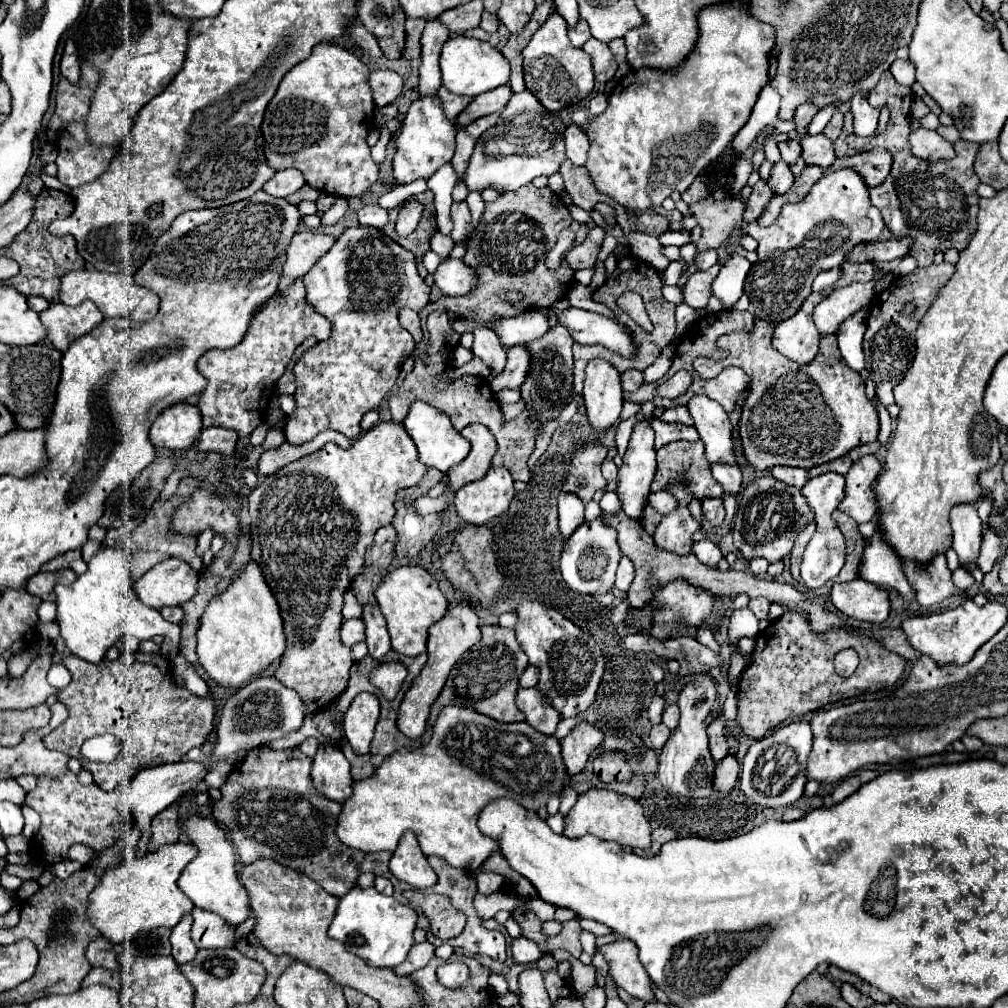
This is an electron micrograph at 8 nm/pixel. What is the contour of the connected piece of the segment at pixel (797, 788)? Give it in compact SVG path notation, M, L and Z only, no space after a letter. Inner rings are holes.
M790 722L774 730L774 734L756 740L742 760L740 788L742 792L762 806L792 806L804 792L806 762L812 750L812 730L808 722Z

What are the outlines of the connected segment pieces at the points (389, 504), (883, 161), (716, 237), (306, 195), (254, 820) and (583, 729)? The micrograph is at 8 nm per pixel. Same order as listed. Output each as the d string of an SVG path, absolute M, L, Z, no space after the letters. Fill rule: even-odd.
M380 422L364 436L352 442L348 450L326 444L312 456L300 458L270 474L248 496L250 506L250 536L252 536L252 560L260 564L268 586L272 588L284 620L286 650L280 658L276 678L296 690L306 706L320 702L320 710L330 706L340 696L350 678L352 658L350 648L340 646L340 622L342 622L342 594L352 584L352 578L364 564L364 552L372 544L372 538L380 526L392 524L396 516L394 500L400 490L416 486L426 466L418 460L418 450L402 424Z
M872 148L866 152L858 152L850 158L836 158L832 170L852 168L858 174L862 174L862 178L866 178L866 184L870 188L874 188L882 184L884 178L890 174L890 166L892 166L892 154L888 154L888 150L884 148Z
M708 196L706 206L700 206L700 202L690 204L690 214L702 226L700 240L710 240L710 248L718 248L742 228L744 208L744 202L736 196L726 196L724 200L712 200Z
M302 186L298 192L294 192L292 196L288 196L286 200L290 200L292 204L298 204L298 202L302 202L302 200L312 200L312 202L316 202L318 200L318 196L320 196L320 192L316 192L312 186Z
M268 746L250 750L246 758L234 766L228 780L222 784L220 788L222 800L214 804L214 818L224 828L226 834L230 832L232 842L238 848L238 856L242 864L248 864L256 858L272 858L288 868L308 874L328 894L340 898L356 884L356 878L366 870L376 872L376 874L384 872L384 876L388 876L388 860L392 854L390 852L364 854L360 850L352 850L344 846L336 838L334 826L340 814L340 804L334 800L328 800L314 788L312 778L310 778L310 768L312 768L310 758L302 754L298 746L288 748L288 750L274 750Z
M586 722L576 724L574 730L560 742L566 774L574 776L574 774L582 772L590 758L590 752L594 748L598 748L602 744L602 740L604 740L604 734L596 726L586 724Z

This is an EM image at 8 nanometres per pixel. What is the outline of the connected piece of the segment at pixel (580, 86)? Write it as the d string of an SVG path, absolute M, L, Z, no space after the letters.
M552 14L544 26L532 36L528 46L522 50L524 58L524 84L536 94L544 108L560 112L582 102L594 88L592 62L588 54L580 48L572 48L568 40L568 24L560 14Z

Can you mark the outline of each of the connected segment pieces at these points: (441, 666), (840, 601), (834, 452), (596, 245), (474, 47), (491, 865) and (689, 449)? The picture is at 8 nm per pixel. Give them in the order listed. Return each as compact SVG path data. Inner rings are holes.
M460 600L454 608L450 608L436 624L430 626L430 638L428 638L428 662L424 664L422 672L418 678L412 682L410 690L404 694L404 700L398 710L398 728L404 736L408 738L420 738L426 730L426 720L432 702L438 698L452 666L456 660L476 642L480 640L480 626L478 626L478 616L474 612L474 602L472 600Z
M856 578L852 582L834 584L830 592L832 604L846 616L866 622L884 622L890 614L888 592Z
M756 320L754 330L748 334L732 332L718 338L716 346L728 350L724 360L706 356L694 360L694 370L704 379L714 378L726 367L738 366L754 380L754 396L746 398L740 418L744 456L754 470L762 472L776 464L808 470L836 460L856 446L876 442L876 408L866 400L860 374L842 360L836 336L822 338L818 356L806 366L796 366L796 362L788 362L788 358L772 348L772 330L772 324Z
M596 226L590 230L588 238L584 244L578 244L574 246L568 254L566 254L566 262L574 268L574 270L582 270L582 268L590 268L596 258L598 258L598 252L600 252L600 246L602 246L602 240L604 240L604 228Z
M454 36L444 44L440 56L440 68L442 68L442 84L450 92L472 96L472 98L488 90L494 90L498 86L504 86L510 80L508 60L492 44L468 36Z
M494 852L494 854L484 862L482 870L492 870L492 872L502 874L502 876L506 878L506 882L508 882L508 890L514 894L514 886L516 886L516 880L518 880L520 876L508 866L506 858L504 858L500 852Z
M700 440L698 442L670 442L656 452L656 458L658 458L658 470L656 470L656 478L652 482L652 492L666 490L666 486L670 482L686 482L690 494L698 500L702 500L706 496L712 496L712 498L722 496L720 484L712 478L710 462L704 458L704 444Z

